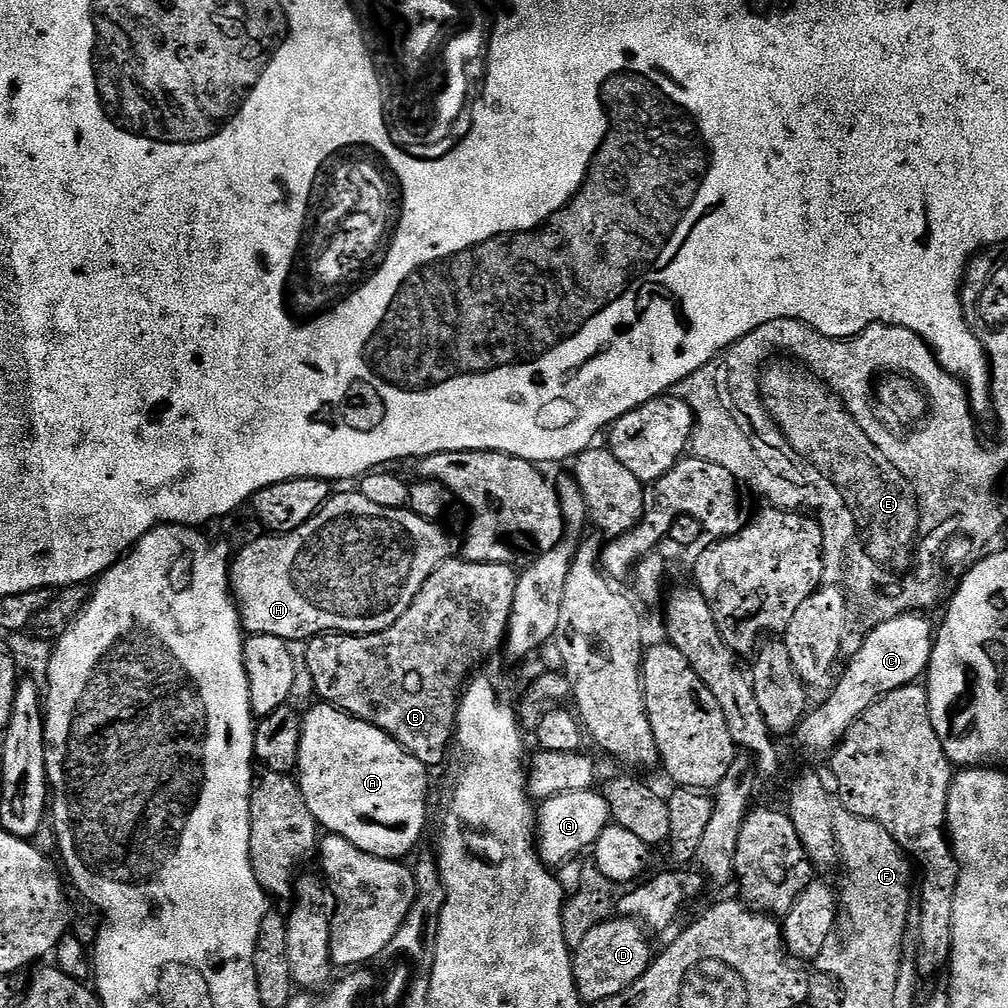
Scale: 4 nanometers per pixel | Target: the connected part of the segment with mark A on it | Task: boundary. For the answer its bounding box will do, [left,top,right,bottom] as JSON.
[296,702,428,858]

